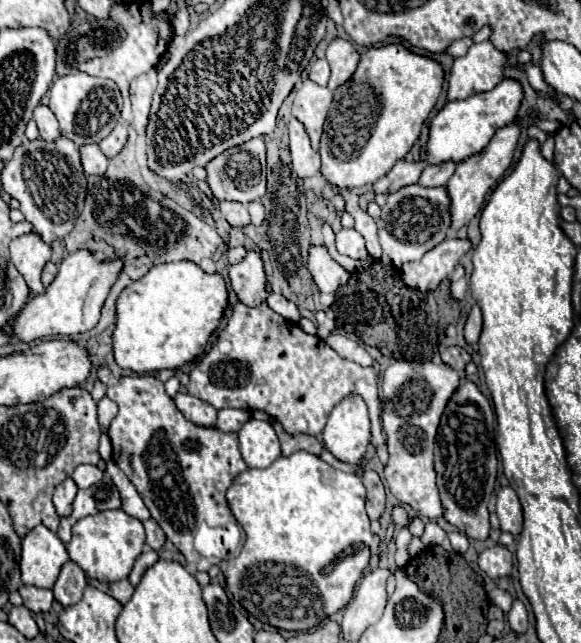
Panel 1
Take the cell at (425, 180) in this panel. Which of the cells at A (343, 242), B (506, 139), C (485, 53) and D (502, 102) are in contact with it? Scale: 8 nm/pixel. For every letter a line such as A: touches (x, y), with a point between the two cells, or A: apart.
A: apart
B: touches (450, 175)
C: apart
D: touches (443, 162)

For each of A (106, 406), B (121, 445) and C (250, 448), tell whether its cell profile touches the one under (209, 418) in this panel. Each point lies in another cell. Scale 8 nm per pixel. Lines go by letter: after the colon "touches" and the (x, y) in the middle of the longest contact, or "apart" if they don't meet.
A: apart
B: touches (187, 418)
C: apart

